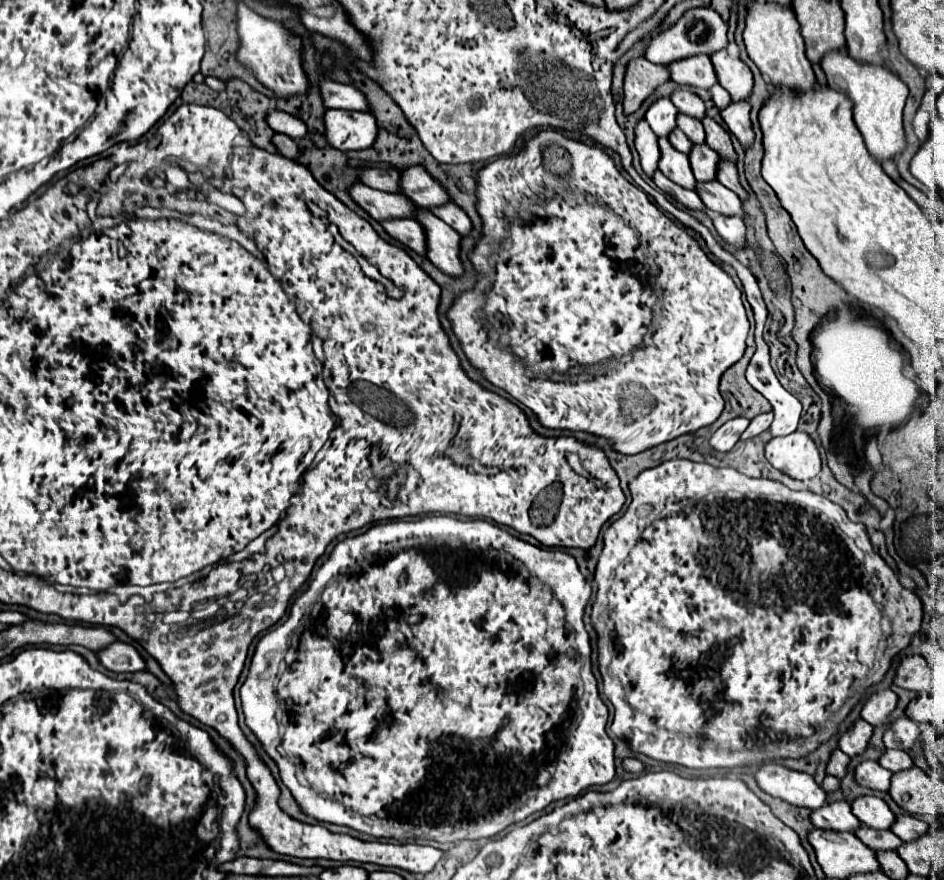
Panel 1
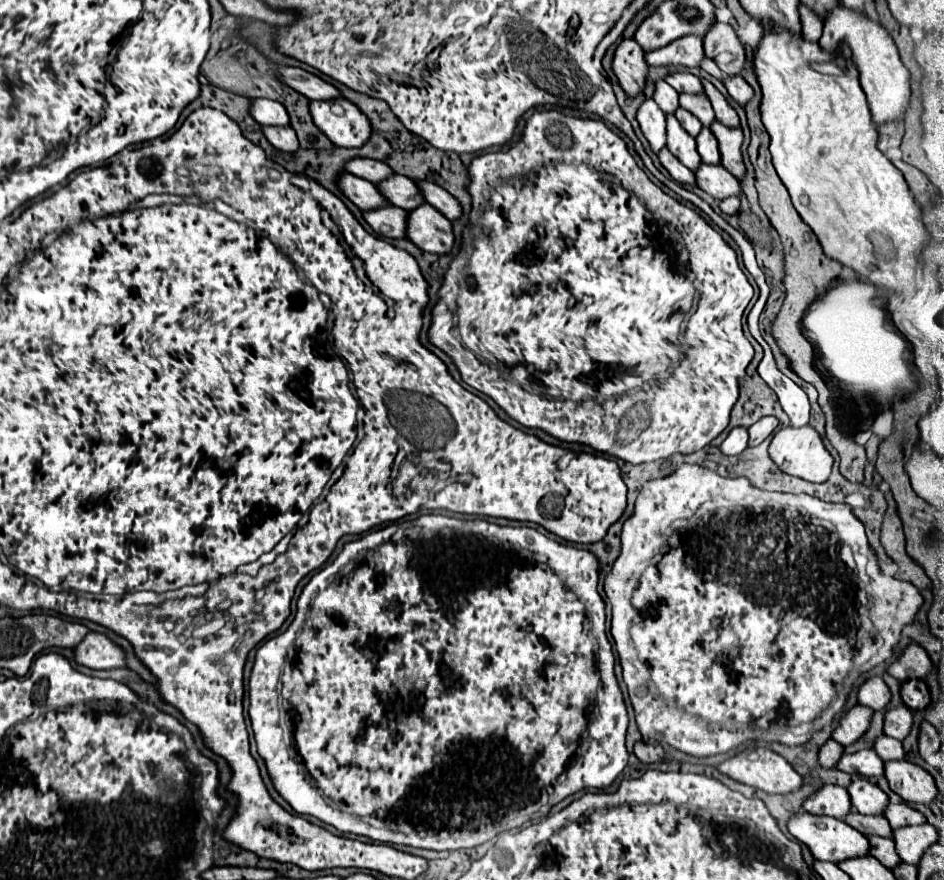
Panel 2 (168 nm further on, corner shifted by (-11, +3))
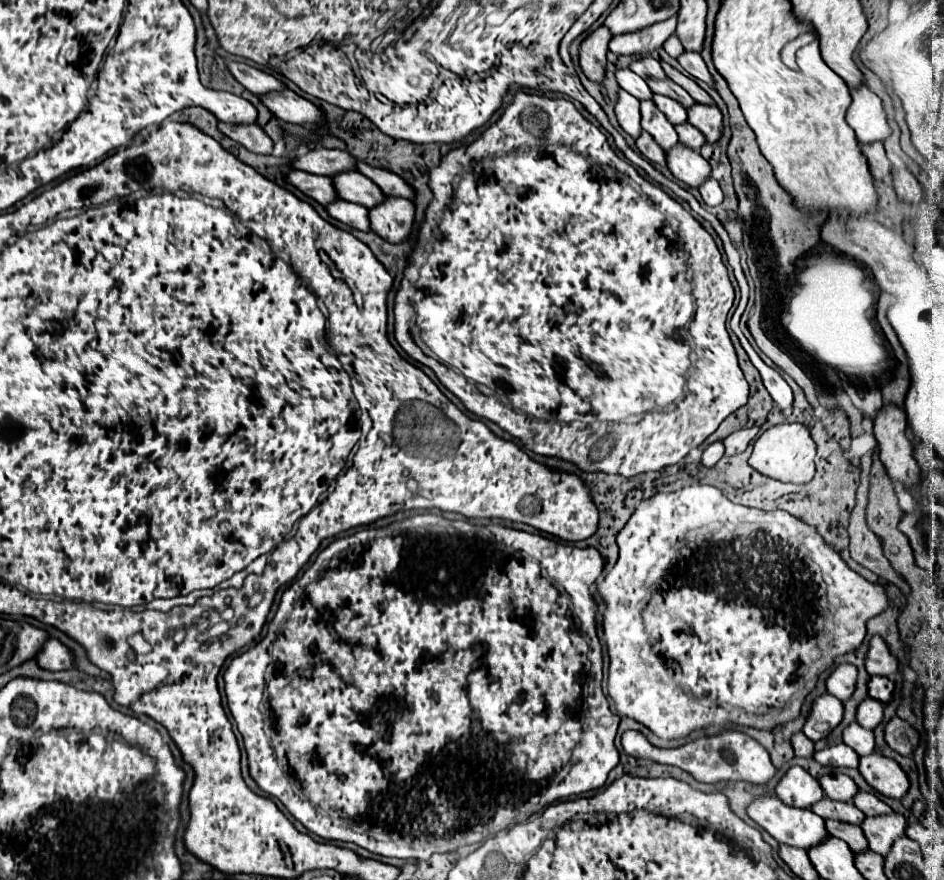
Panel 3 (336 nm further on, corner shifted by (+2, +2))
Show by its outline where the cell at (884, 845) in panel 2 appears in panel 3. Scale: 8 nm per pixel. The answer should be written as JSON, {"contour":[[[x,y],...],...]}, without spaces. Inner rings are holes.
{"contour":[[[826,821],[826,829],[830,831],[832,837],[838,837],[838,839],[846,841],[848,847],[854,853],[868,851],[868,841],[866,841],[866,835],[864,835],[864,831],[860,827],[846,825],[846,823],[838,823],[838,821]]]}

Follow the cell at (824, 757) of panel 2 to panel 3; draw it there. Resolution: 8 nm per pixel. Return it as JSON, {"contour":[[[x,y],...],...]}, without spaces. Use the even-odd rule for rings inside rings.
{"contour":[[[796,733],[792,737],[792,745],[794,745],[796,757],[812,757],[814,755],[814,741],[806,739],[804,733]]]}

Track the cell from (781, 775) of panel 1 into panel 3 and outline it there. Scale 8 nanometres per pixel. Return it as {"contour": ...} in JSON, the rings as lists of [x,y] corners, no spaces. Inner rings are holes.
{"contour":[[[626,731],[626,733],[622,733],[622,747],[630,757],[680,767],[680,769],[688,771],[696,781],[702,781],[702,783],[746,781],[746,783],[754,783],[754,785],[766,785],[776,773],[768,751],[756,739],[752,739],[744,733],[738,733],[738,731],[726,731],[716,737],[696,739],[682,747],[676,747],[676,749],[654,747],[640,731]]]}

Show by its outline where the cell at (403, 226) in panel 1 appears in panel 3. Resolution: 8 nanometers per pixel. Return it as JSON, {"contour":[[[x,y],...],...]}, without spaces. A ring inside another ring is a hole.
{"contour":[[[338,201],[338,203],[330,203],[326,207],[326,211],[330,213],[330,217],[354,227],[354,229],[360,229],[360,231],[372,231],[370,229],[370,217],[368,217],[368,209],[366,207],[358,207],[356,203],[348,203],[348,201]]]}

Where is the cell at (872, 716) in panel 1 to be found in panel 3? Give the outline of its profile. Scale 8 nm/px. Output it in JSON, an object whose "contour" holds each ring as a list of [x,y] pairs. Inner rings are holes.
{"contour":[[[838,665],[834,673],[826,679],[828,693],[838,697],[840,701],[848,701],[856,689],[856,679],[858,679],[858,669],[854,665]]]}

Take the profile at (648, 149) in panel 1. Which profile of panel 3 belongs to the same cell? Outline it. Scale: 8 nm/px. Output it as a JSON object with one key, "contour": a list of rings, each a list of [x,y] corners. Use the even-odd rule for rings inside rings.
{"contour":[[[618,91],[618,103],[616,103],[616,117],[618,117],[618,123],[620,127],[634,139],[640,137],[642,133],[642,125],[640,125],[640,101],[634,99],[630,93],[626,91]]]}

